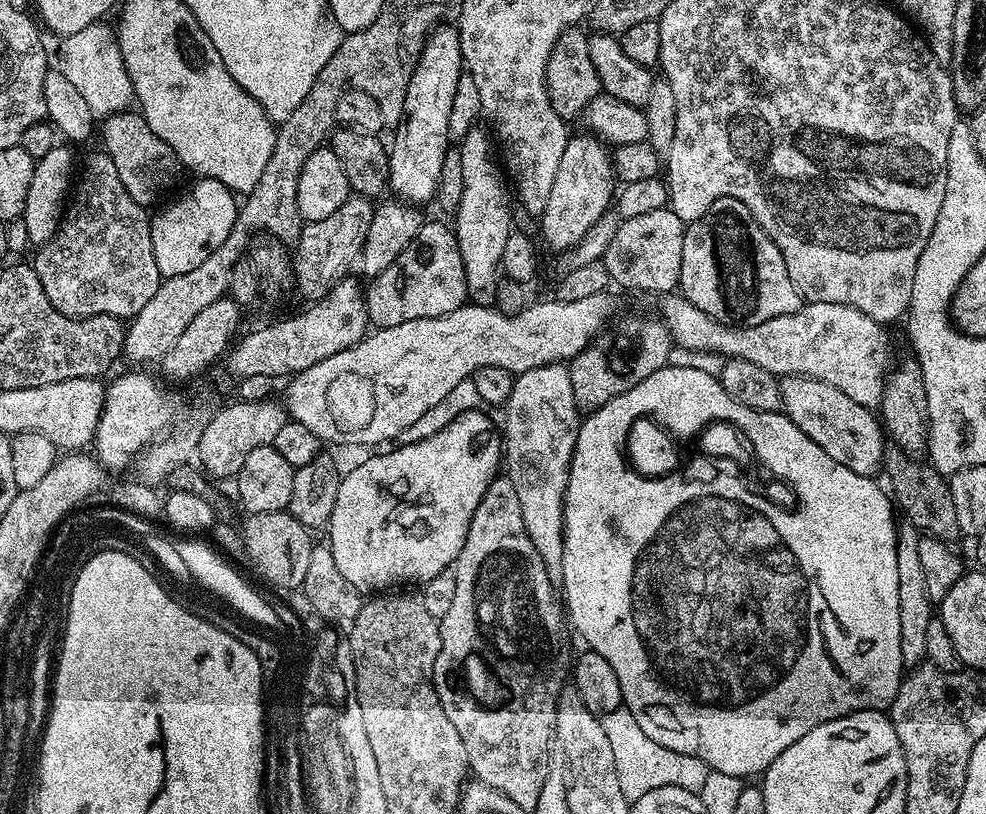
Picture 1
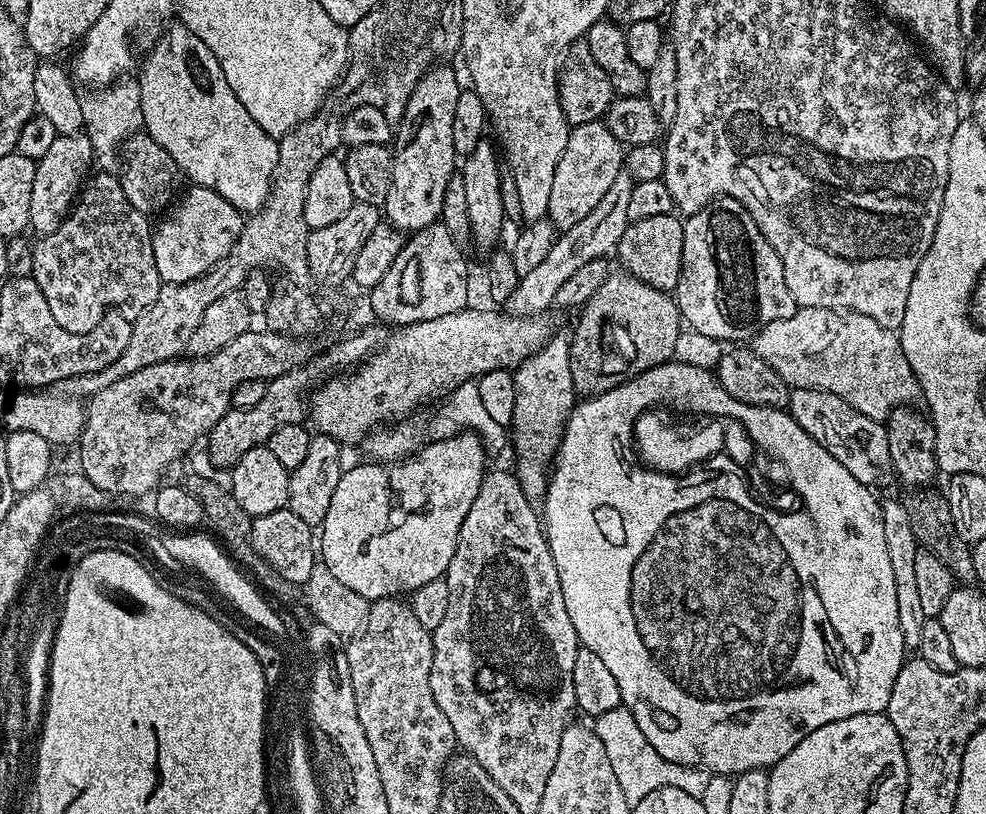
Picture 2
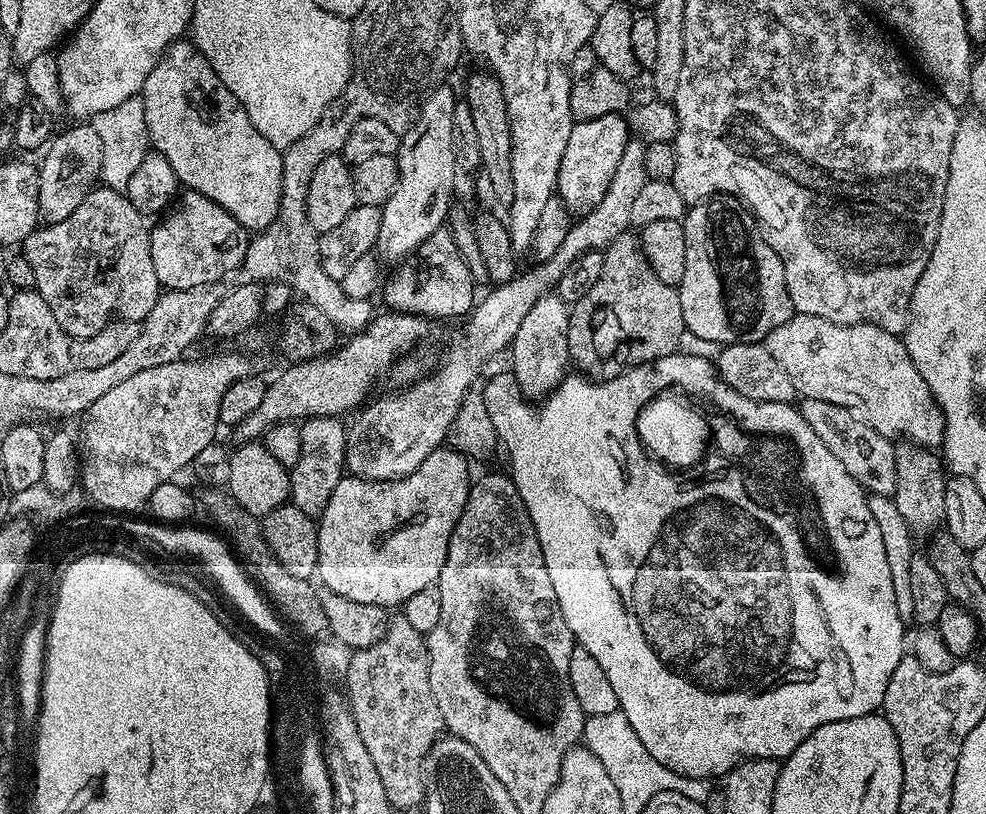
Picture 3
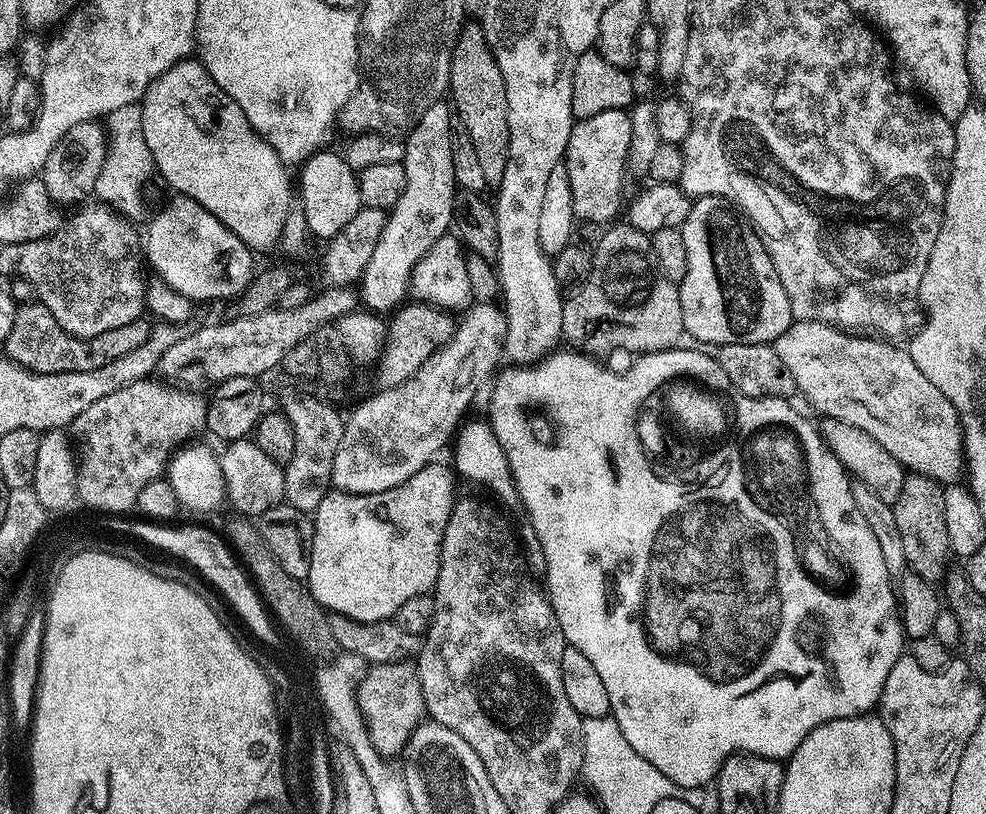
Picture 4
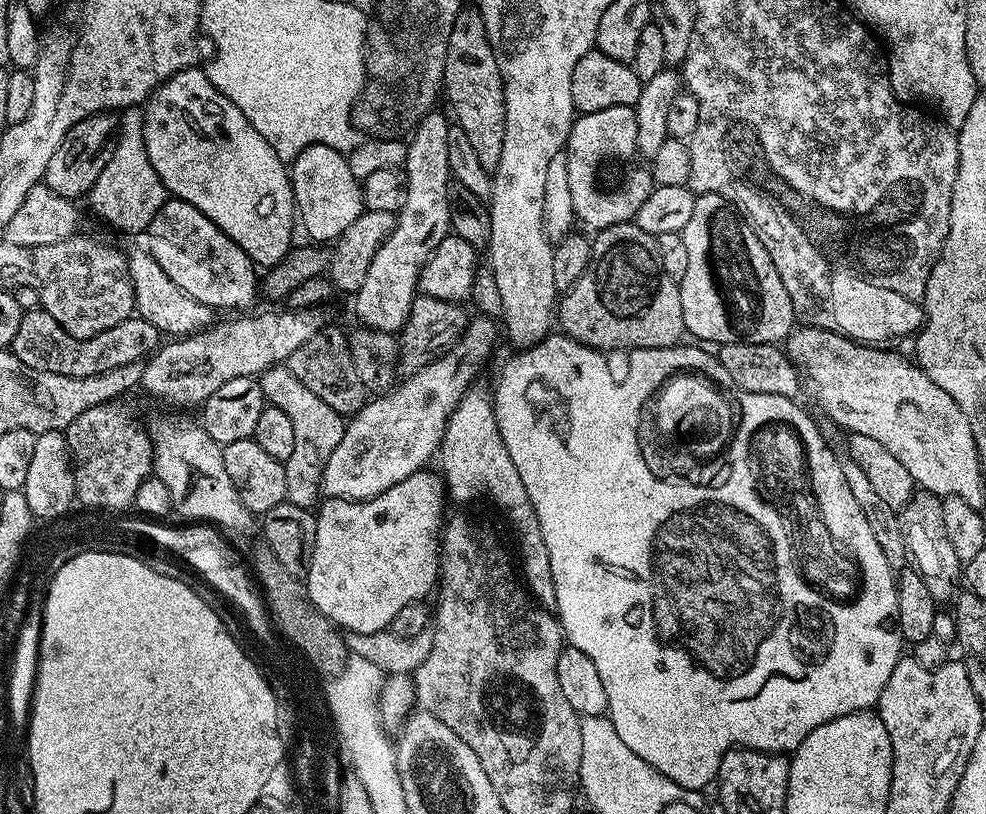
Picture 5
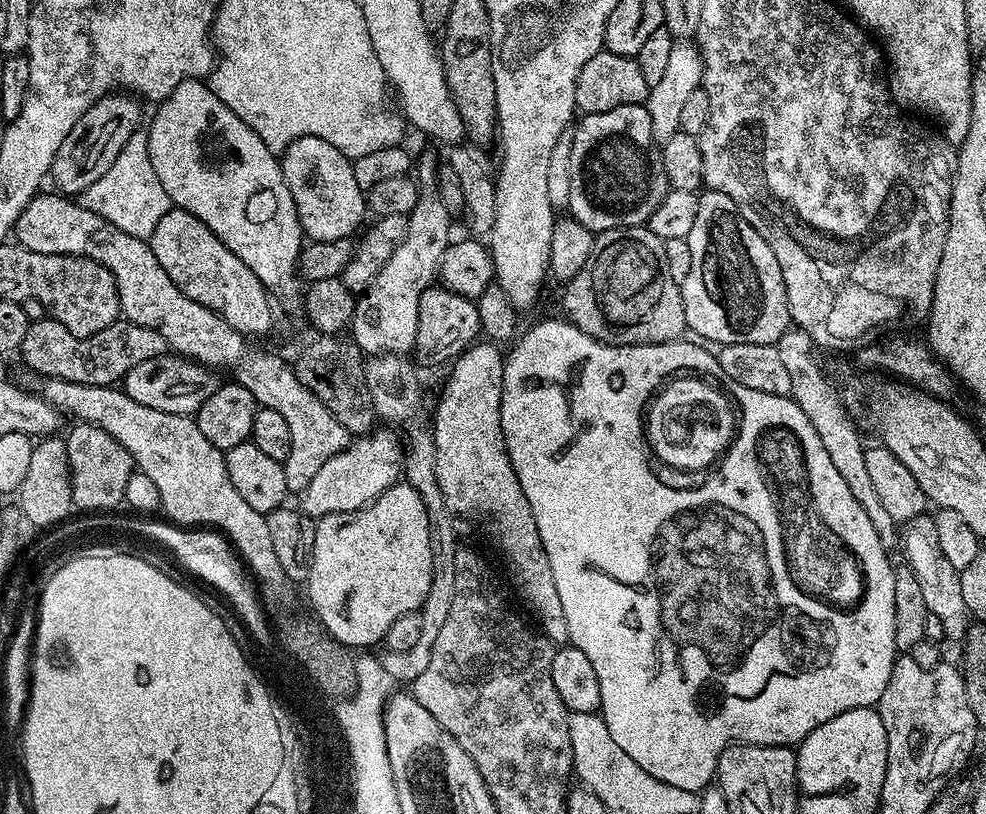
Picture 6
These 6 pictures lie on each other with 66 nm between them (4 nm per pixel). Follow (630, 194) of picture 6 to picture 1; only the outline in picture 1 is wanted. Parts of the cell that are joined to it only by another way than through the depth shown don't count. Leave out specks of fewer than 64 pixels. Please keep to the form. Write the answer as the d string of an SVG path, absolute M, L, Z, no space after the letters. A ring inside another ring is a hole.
M573 135L566 150L562 150L562 162L558 162L558 174L554 174L554 186L550 198L546 198L546 210L539 219L540 236L552 248L573 248L609 211L614 200L614 169L612 152L603 140L591 135Z

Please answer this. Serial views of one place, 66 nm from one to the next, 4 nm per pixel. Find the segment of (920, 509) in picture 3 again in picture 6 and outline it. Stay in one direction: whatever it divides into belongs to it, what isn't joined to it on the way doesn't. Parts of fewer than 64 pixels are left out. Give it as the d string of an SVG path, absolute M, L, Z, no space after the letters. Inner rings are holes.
M931 515L915 516L902 528L902 544L904 540L904 556L909 568L914 570L914 578L918 578L918 586L924 595L929 616L942 622L944 640L963 641L968 633L970 617L966 602L962 602L962 582L960 569L950 566L946 554L942 554L942 545L938 542L938 526Z

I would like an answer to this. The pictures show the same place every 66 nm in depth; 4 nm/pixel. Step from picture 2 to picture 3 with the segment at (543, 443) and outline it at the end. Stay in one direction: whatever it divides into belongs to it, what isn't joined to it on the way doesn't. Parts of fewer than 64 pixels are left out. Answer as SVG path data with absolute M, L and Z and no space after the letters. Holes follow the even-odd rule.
M549 294L536 300L530 306L526 318L518 326L510 345L512 365L510 371L516 377L518 386L524 391L525 397L547 397L564 380L570 368L568 355L568 313L569 305L559 295Z

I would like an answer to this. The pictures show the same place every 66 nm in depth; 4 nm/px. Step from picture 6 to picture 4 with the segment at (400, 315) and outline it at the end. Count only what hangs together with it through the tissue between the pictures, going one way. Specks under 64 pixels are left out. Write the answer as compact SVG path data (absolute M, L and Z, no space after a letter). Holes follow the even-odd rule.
M434 103L403 141L405 188L387 213L382 238L378 238L358 284L358 296L365 309L388 314L401 307L410 292L414 266L453 227L452 207L458 191L450 148L453 119L453 109L447 103Z

